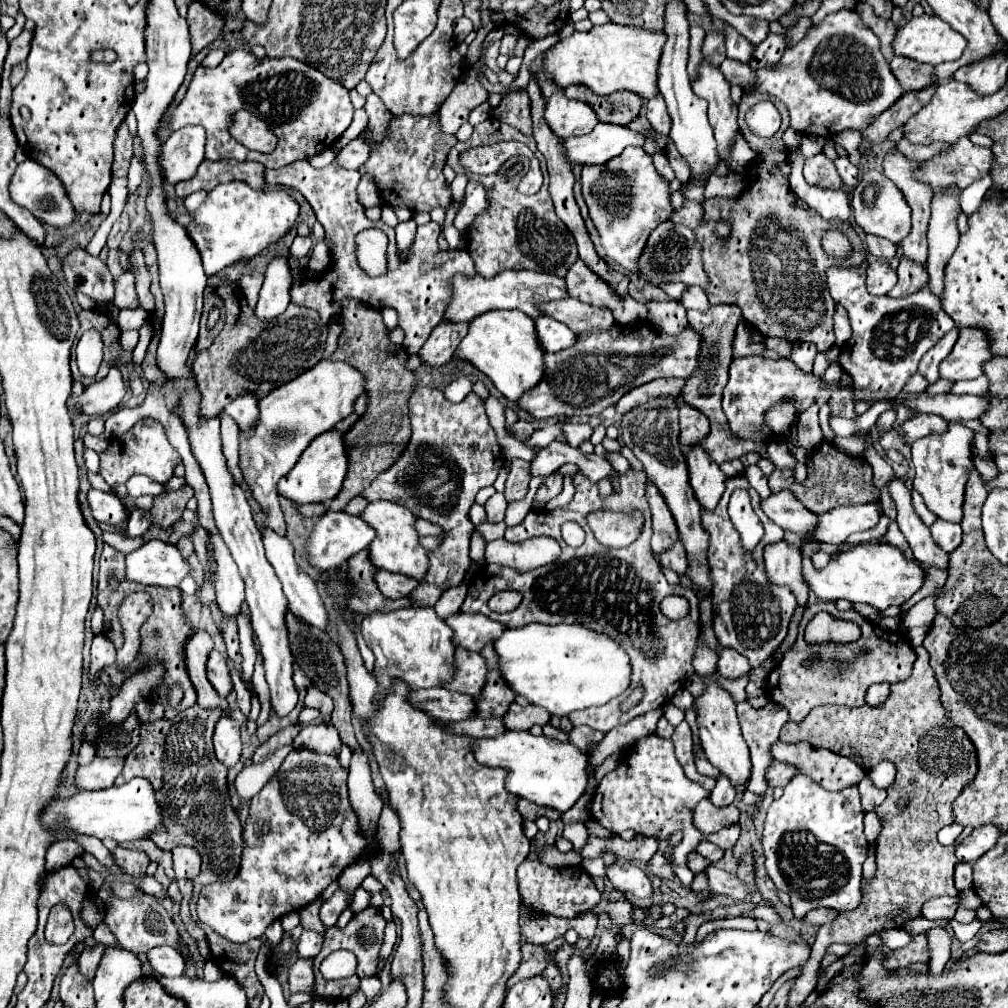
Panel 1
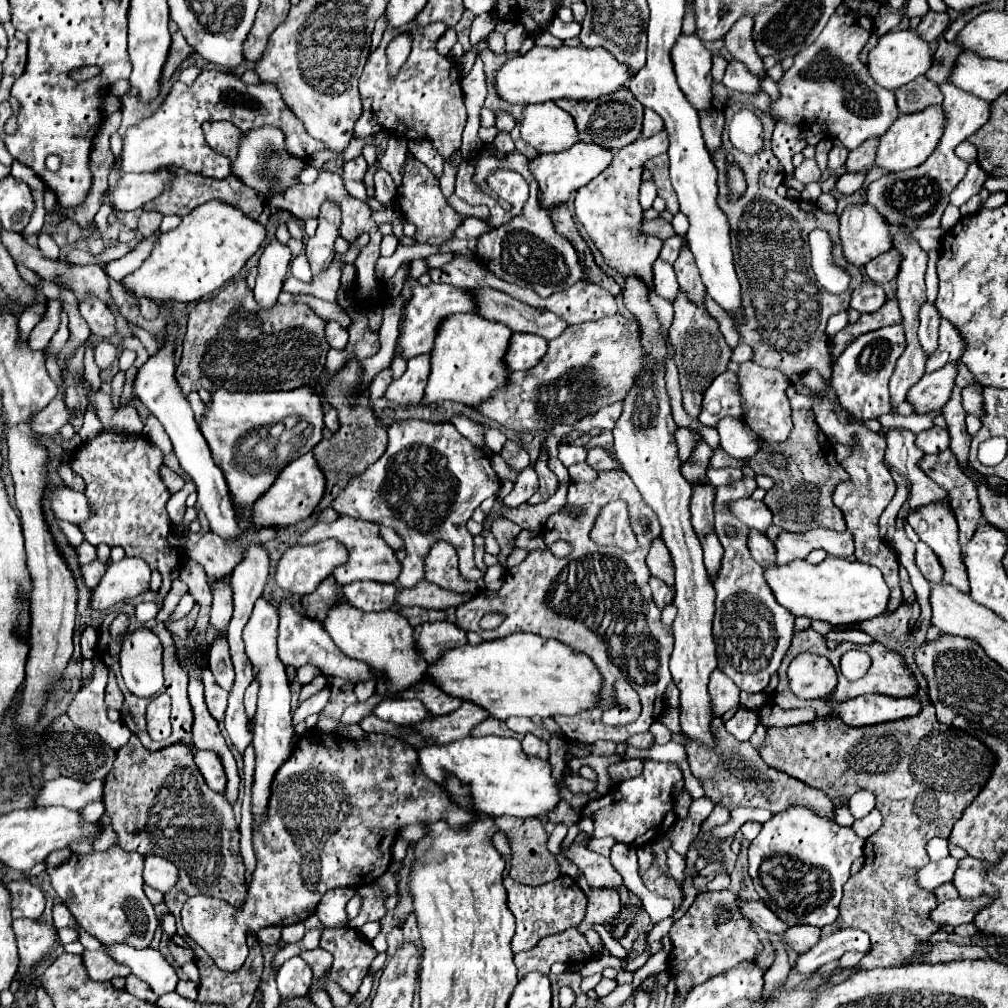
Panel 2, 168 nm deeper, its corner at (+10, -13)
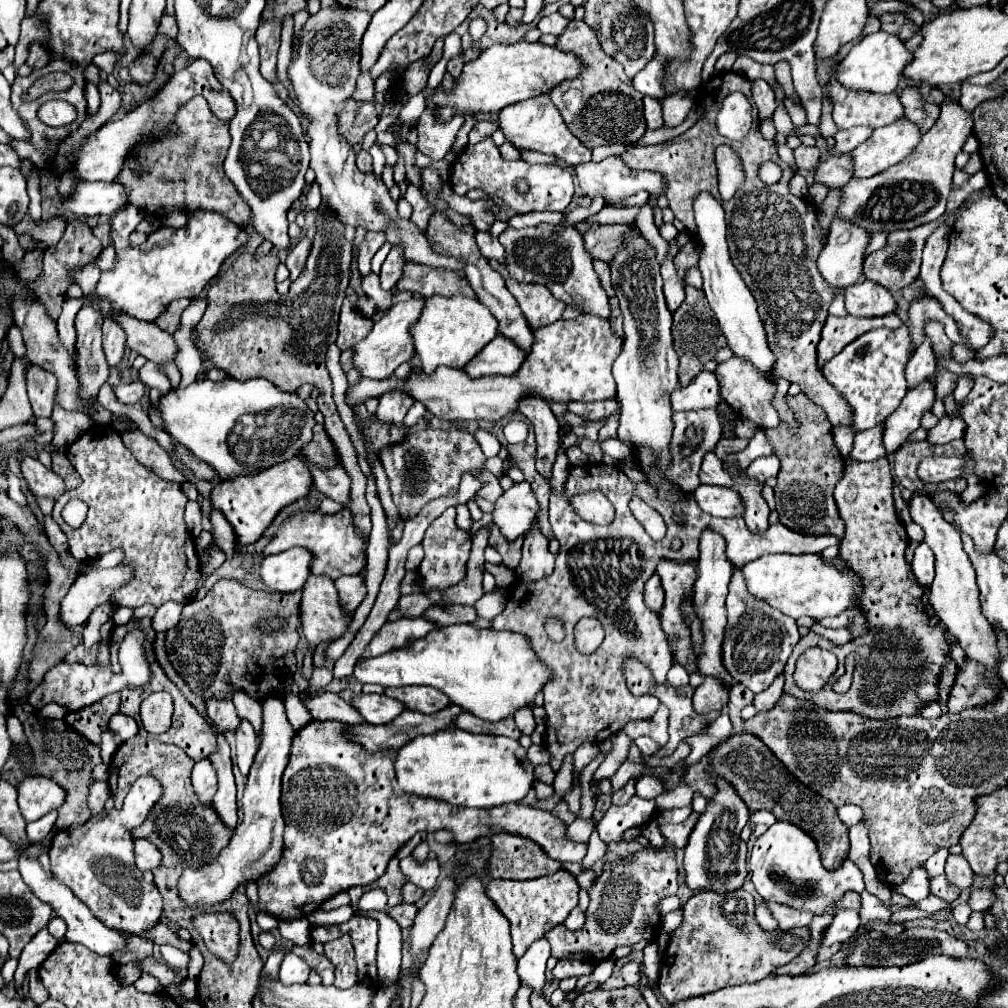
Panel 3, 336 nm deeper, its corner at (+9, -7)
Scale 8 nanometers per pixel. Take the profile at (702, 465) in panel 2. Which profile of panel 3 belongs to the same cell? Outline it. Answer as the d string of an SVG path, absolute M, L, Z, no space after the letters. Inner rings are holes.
M707 452L701 464L701 472L699 472L701 484L715 484L715 486L733 486L733 478L729 476L729 472L723 470L723 462L713 454Z

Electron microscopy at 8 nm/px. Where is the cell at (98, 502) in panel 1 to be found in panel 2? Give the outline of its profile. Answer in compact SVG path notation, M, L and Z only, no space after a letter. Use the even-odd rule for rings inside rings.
M56 486L50 494L50 508L56 518L68 520L72 524L80 524L90 516L90 508L86 496L68 486Z

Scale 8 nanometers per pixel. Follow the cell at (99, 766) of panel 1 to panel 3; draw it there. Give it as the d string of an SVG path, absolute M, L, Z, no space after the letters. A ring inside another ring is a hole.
M29 776L19 786L19 808L25 822L39 820L65 802L65 788L47 776Z

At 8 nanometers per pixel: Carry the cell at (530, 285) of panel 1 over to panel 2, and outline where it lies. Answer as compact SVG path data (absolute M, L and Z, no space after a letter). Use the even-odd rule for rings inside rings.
M416 280L412 282L412 286L414 286L414 296L404 308L404 320L400 324L400 334L398 334L396 352L394 352L394 356L402 356L406 360L420 354L428 354L432 350L436 328L444 316L450 316L456 312L474 312L472 296L462 288L456 288L452 284L434 284L434 282L430 286L420 286Z

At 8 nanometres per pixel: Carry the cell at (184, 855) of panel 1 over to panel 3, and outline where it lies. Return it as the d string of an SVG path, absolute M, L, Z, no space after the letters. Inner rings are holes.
M135 840L135 864L141 872L153 872L161 866L161 852L149 840Z

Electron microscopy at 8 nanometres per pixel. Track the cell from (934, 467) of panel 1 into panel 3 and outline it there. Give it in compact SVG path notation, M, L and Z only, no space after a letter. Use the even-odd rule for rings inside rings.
M915 496L909 502L909 512L915 524L919 524L925 532L925 542L935 554L935 580L929 586L929 602L941 622L957 636L959 646L963 652L977 662L987 666L987 676L995 680L997 672L997 648L995 648L995 634L991 632L991 624L981 614L979 608L979 588L975 584L975 570L971 566L969 556L963 550L959 530L945 522L941 512L927 500L927 496Z

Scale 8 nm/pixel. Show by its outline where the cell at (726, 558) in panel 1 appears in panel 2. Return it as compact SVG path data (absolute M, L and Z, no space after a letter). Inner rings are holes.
M742 478L732 486L718 486L716 488L716 502L714 502L714 512L716 512L716 534L724 546L724 558L722 558L722 568L720 574L714 582L714 590L716 590L716 616L714 616L714 642L716 642L716 656L718 656L718 670L722 670L728 678L732 678L732 682L750 694L756 692L764 692L766 686L770 684L770 678L778 672L782 658L786 656L790 644L792 644L792 636L794 636L794 616L784 610L776 600L774 594L770 592L770 588L764 582L762 576L762 566L758 566L758 562L754 562L754 558L750 556L750 550L746 546L748 540L748 526L742 526L742 522L738 522L730 512L728 512L728 504L736 498L748 498L752 496L752 492L756 490L756 480L754 478ZM728 528L736 530L736 536L728 534Z

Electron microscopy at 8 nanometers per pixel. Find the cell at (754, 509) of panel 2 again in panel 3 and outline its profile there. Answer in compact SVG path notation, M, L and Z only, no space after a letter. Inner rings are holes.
M701 484L693 494L699 508L711 516L719 518L737 518L743 516L745 506L737 490L723 488L723 486L707 486Z

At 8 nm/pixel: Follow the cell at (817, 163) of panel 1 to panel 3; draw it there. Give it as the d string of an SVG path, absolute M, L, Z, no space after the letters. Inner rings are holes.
M799 146L795 150L795 162L799 170L815 170L819 164L819 150L817 148L807 148Z

